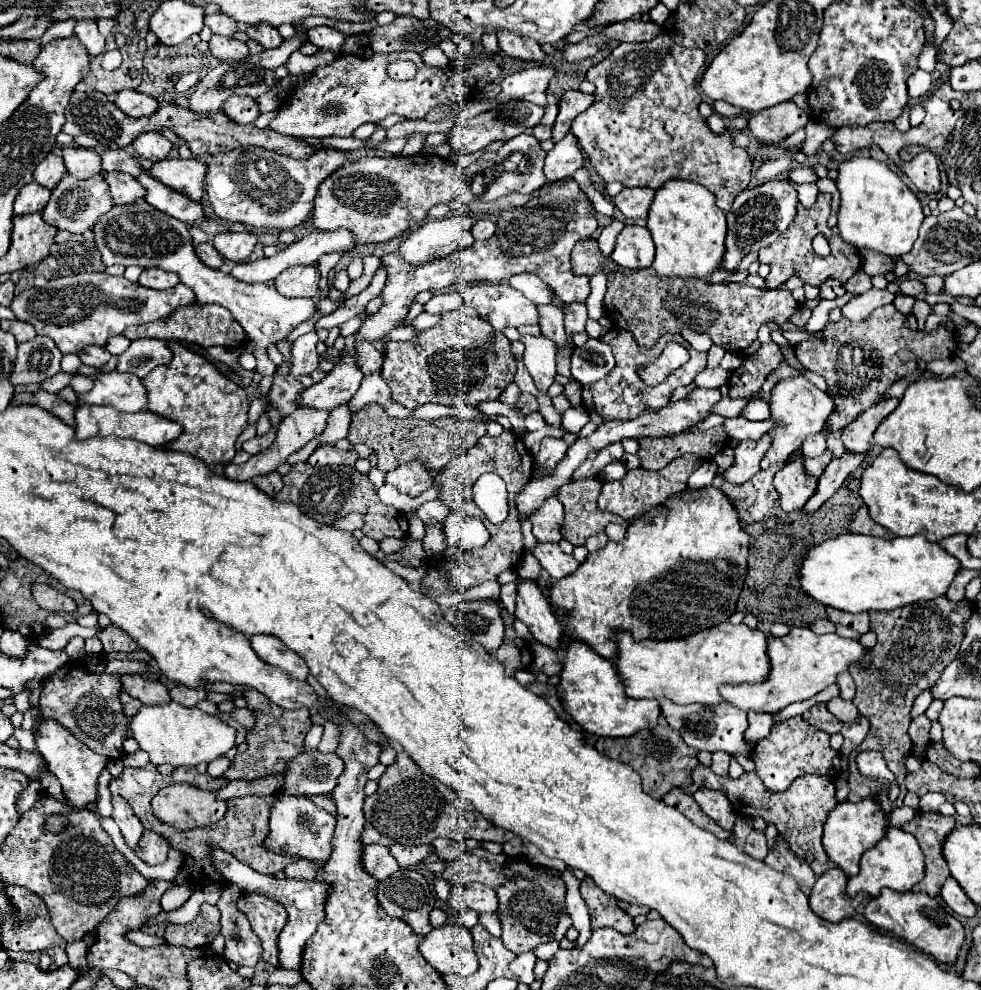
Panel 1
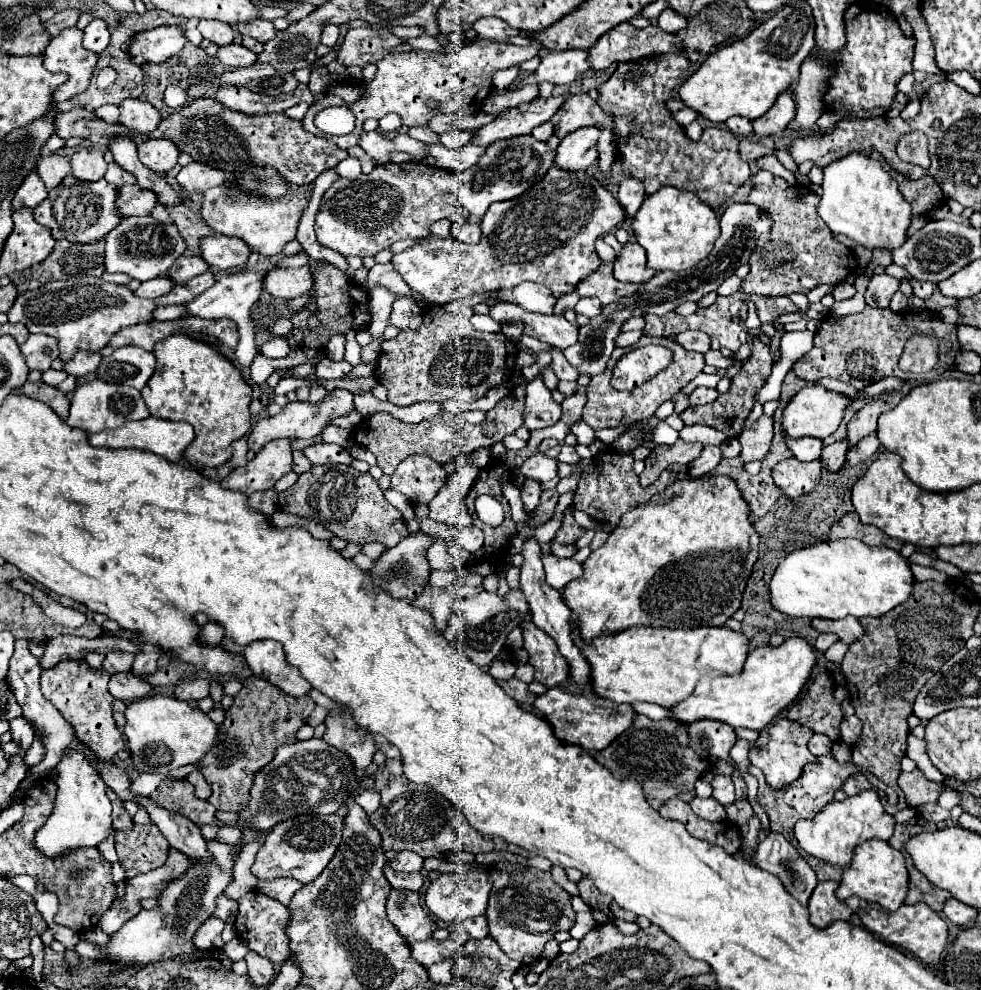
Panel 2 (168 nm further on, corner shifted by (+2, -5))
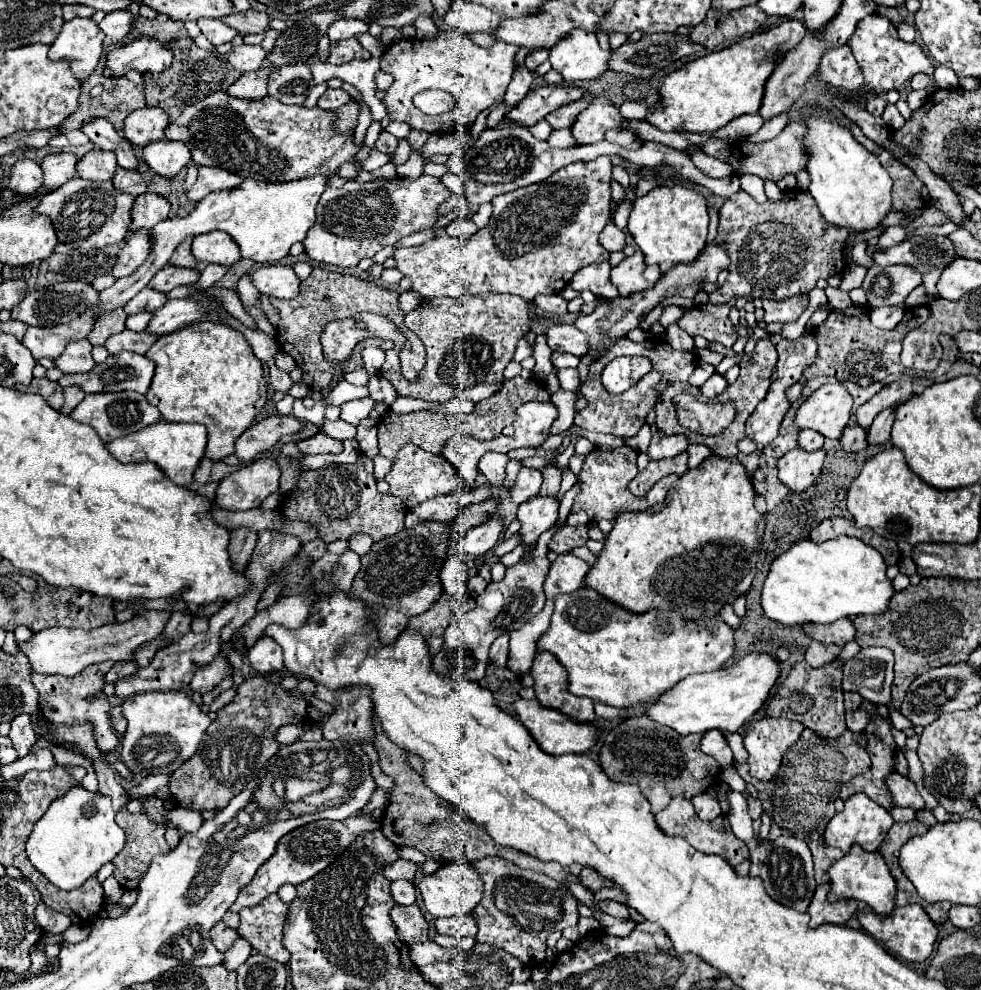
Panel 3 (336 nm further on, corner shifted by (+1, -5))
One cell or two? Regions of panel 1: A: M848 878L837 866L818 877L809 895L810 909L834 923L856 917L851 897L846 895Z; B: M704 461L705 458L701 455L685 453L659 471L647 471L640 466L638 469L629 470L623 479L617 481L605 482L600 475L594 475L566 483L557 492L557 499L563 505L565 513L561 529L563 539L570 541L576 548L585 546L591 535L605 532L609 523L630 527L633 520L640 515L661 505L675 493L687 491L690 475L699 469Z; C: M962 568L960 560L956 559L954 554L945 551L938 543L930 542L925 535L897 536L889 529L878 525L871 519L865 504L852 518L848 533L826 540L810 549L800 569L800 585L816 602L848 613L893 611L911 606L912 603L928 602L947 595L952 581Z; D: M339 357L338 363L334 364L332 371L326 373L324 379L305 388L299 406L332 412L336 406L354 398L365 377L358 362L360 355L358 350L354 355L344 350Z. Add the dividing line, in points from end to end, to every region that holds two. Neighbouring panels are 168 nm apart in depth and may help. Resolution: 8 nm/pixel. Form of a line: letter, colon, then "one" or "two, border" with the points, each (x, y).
A: one
B: two, border (605, 482), (596, 499), (597, 506), (602, 511), (613, 512), (632, 520)
C: two, border (849, 532), (869, 534), (882, 538), (897, 536)
D: one

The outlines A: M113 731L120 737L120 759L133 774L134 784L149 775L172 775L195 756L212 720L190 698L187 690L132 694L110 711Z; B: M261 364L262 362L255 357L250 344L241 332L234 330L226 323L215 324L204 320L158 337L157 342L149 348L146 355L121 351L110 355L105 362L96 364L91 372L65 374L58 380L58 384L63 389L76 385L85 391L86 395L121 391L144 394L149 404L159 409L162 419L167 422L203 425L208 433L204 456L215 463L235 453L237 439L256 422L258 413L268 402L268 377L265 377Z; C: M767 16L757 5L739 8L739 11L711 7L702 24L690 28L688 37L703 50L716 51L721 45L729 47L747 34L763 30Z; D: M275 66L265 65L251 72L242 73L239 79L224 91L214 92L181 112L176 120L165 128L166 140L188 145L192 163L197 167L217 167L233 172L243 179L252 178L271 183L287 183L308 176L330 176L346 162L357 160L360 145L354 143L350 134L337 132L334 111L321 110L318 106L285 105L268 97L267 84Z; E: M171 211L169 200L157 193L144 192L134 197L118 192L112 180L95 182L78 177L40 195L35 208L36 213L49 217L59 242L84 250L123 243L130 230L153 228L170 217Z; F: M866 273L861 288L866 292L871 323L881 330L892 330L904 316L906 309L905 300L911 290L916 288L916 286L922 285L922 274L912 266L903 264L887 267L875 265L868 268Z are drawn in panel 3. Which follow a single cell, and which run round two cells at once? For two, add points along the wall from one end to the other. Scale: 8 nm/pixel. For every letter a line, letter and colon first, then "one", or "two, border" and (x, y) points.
A: two, border (122, 705), (121, 713), (127, 723), (121, 737)
B: two, border (145, 355), (154, 363), (154, 372), (148, 389), (144, 394)
C: one
D: two, border (225, 91), (232, 97), (239, 97), (241, 99), (261, 99), (267, 97)
E: two, border (135, 197), (130, 208), (131, 229)
F: two, border (904, 303), (902, 302), (896, 306), (880, 305), (870, 309)

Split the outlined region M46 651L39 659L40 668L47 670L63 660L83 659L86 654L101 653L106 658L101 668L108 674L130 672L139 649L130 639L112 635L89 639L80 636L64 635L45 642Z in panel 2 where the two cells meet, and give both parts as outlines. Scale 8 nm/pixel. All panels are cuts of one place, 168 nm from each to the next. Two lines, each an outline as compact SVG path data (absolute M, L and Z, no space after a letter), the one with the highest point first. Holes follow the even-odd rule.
M64 635L45 642L46 651L39 659L40 668L47 670L63 660L83 659L86 654L107 652L128 652L139 654L139 649L130 639L118 638L112 635L98 636L89 639L80 636Z
M107 652L101 668L104 668L111 675L119 674L120 672L130 672L134 660L135 655L128 652Z

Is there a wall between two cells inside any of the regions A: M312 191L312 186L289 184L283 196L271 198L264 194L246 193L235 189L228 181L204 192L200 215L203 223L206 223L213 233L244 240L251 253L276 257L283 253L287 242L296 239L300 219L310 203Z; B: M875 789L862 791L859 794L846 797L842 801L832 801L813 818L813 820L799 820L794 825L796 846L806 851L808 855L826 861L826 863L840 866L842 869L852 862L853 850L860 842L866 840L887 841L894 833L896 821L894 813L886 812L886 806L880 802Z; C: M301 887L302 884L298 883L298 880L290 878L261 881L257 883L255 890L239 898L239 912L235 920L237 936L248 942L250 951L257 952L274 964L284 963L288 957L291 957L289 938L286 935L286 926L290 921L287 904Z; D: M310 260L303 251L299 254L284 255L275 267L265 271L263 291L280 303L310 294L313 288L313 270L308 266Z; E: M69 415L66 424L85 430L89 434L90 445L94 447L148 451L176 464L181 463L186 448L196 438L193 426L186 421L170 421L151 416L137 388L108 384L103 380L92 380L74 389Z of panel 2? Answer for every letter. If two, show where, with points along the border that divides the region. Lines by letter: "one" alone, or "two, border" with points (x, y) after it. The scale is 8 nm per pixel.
A: one
B: one
C: two, border (256, 889), (273, 899), (277, 899), (286, 906)
D: two, border (307, 265), (293, 267), (276, 266)
E: two, border (150, 416), (132, 420), (123, 423), (119, 427), (108, 428), (89, 435)

